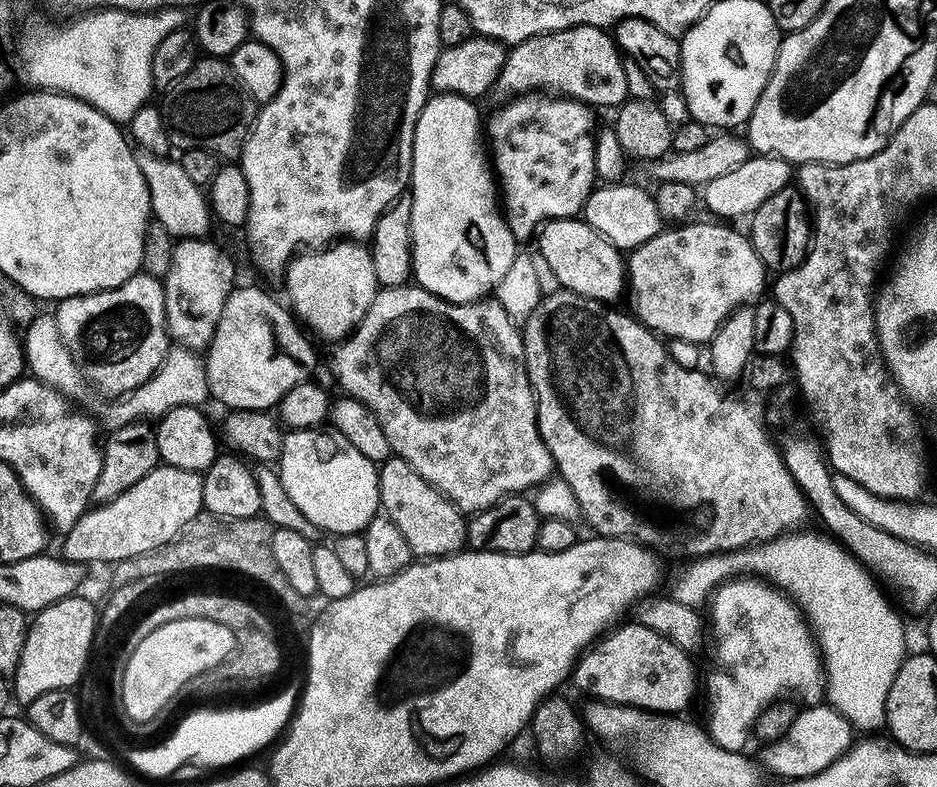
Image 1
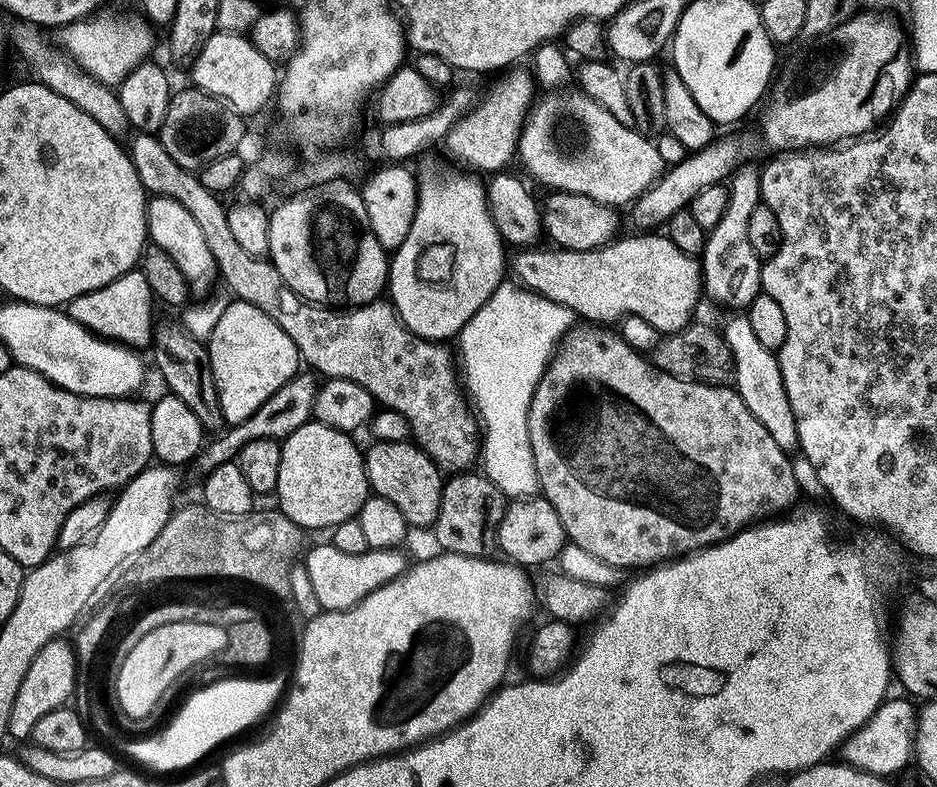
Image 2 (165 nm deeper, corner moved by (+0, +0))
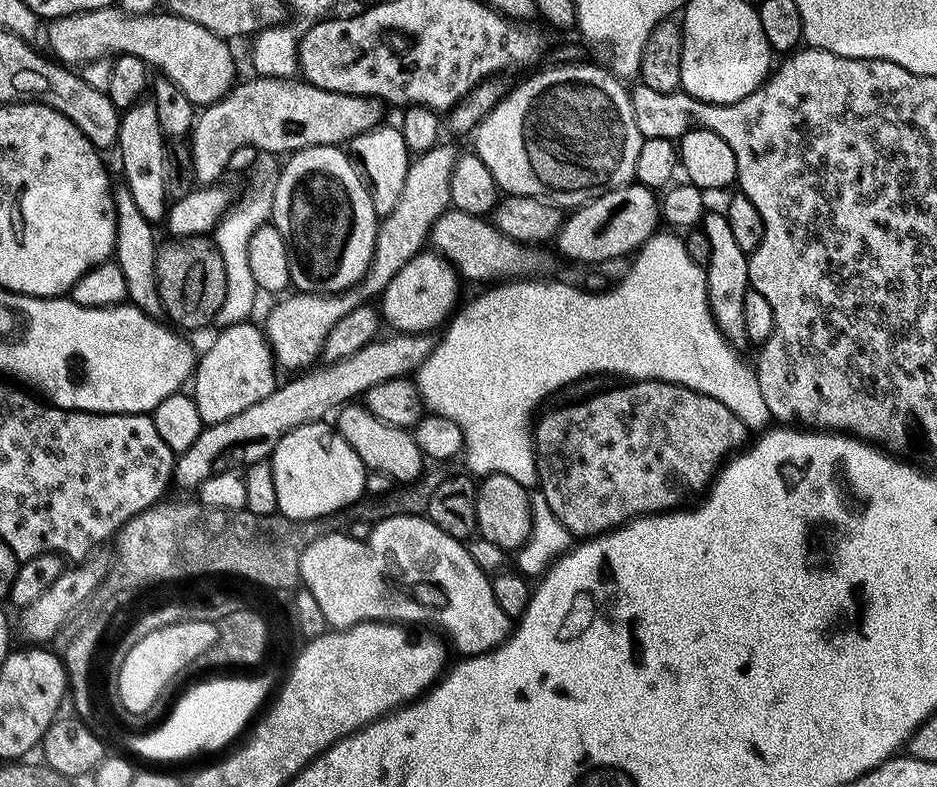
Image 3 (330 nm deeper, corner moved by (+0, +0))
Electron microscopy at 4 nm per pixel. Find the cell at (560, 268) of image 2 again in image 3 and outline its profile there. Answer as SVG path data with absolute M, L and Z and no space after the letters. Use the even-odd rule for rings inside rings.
M455 210L444 212L442 218L438 218L438 222L434 222L430 244L439 255L451 262L452 267L465 281L492 280L488 282L508 282L513 278L544 278L557 267L557 257L551 251L548 253L549 249L547 247L519 244L514 238L502 234L502 230L498 230L495 223L489 222L485 217Z

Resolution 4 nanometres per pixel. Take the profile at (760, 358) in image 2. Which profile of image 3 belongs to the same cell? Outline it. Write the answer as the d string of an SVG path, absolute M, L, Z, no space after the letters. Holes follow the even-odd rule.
M709 211L702 221L702 231L710 240L710 262L706 267L706 275L708 278L708 305L712 311L714 322L725 340L729 342L747 341L744 307L746 306L746 294L750 291L748 283L749 253L744 252L742 246L738 246L734 233L730 230L728 217L723 211Z

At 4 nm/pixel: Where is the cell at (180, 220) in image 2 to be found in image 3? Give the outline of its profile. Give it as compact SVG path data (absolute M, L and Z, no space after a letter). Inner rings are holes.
M152 102L135 104L121 115L118 153L120 164L124 167L122 180L130 194L134 194L134 203L138 210L142 210L142 218L153 222L163 221L170 205L167 190L170 156L164 153L164 143L166 137L159 126L158 114Z

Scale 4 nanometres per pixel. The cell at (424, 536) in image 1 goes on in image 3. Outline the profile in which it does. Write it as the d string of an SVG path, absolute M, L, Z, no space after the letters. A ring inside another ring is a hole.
M360 402L341 407L336 418L336 431L342 434L342 438L346 438L346 442L350 442L350 446L360 455L360 460L369 473L380 472L383 476L391 476L396 482L419 481L416 479L424 472L426 457L409 429L395 428L374 418L374 414L370 414L370 410Z

